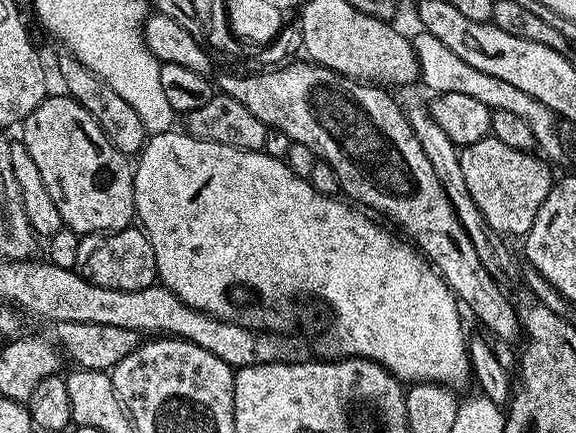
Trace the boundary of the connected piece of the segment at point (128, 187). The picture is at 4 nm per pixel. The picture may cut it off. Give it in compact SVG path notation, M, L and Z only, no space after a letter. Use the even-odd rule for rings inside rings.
M67 95L59 96L45 97L43 103L34 107L34 111L30 111L30 115L22 123L22 144L26 151L30 151L34 164L38 166L42 180L46 183L46 191L50 191L50 196L58 206L58 215L62 215L67 228L81 235L129 228L136 216L133 162L112 146L102 127L98 127L98 123L75 99Z

